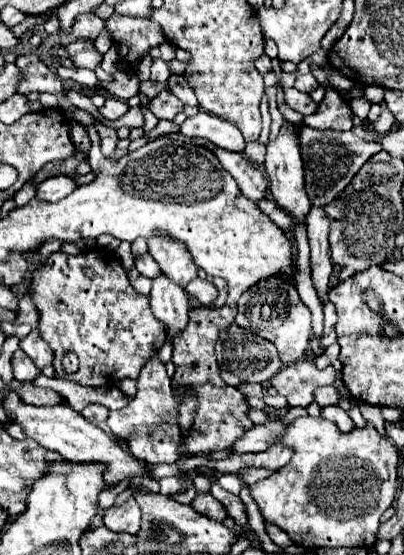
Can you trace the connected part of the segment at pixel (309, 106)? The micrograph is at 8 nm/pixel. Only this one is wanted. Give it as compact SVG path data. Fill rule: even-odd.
M288 89L286 93L288 93L288 103L290 103L292 109L296 109L298 113L302 113L302 115L312 115L312 113L316 113L318 103L314 103L310 95L300 93L298 89Z

